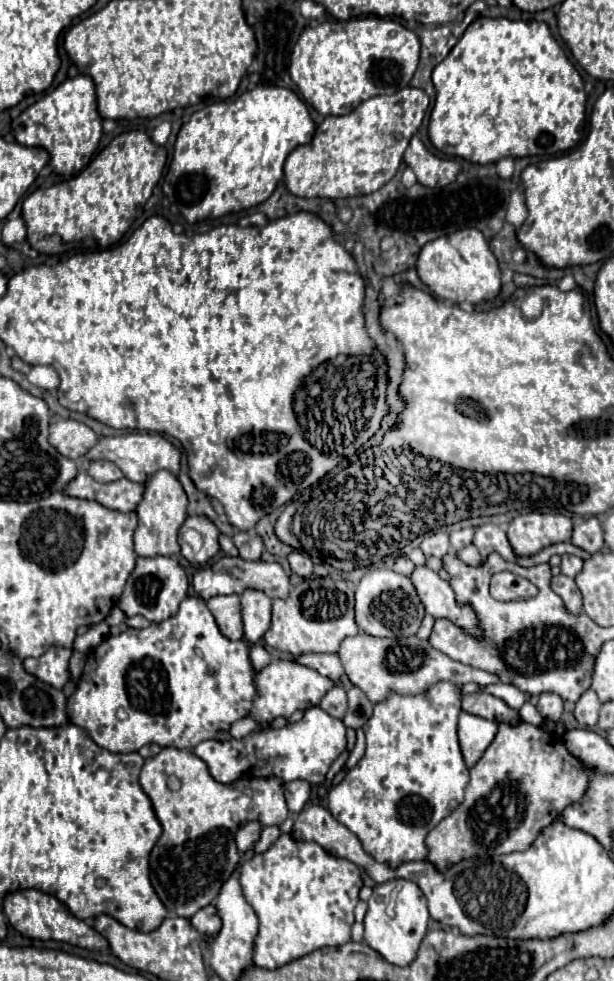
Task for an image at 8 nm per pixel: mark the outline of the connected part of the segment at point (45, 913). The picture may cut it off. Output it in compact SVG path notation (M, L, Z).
M18 890L14 894L8 894L4 898L4 914L8 922L24 936L36 938L36 940L62 940L72 946L88 948L88 950L104 950L108 948L108 940L98 934L88 922L78 920L70 910L54 896L44 894L40 890Z

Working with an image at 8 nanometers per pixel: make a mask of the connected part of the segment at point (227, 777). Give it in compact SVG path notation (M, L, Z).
M312 706L304 712L304 718L292 726L284 726L280 730L262 730L242 740L206 740L194 748L194 754L208 764L214 780L220 782L232 782L242 776L276 776L284 782L306 780L310 784L322 784L330 764L344 750L346 726L340 720L328 716L320 706Z

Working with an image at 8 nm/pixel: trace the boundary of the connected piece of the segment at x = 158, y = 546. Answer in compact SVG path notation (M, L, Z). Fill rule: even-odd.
M168 470L156 472L148 482L146 482L146 492L142 502L138 504L138 528L134 532L134 550L138 556L172 556L180 552L178 544L178 530L186 520L186 506L188 498L174 474Z

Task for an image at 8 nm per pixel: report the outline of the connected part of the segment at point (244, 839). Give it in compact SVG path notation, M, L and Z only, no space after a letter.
M258 822L244 824L244 828L240 828L240 832L236 832L236 846L240 848L240 852L248 852L256 844L260 832L262 832L262 826Z

